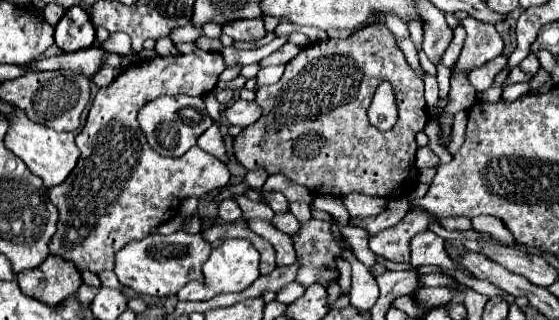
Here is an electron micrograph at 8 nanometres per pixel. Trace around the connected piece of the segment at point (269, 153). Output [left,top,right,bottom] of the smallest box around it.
[232,23,428,199]

